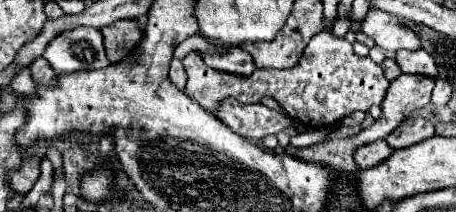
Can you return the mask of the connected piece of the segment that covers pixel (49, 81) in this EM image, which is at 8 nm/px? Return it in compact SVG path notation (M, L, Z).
M40 56L40 58L36 58L34 60L34 64L30 66L30 70L32 70L32 80L36 82L36 84L44 84L44 86L52 86L52 84L56 84L56 74L52 72L52 68L50 68L50 64Z

